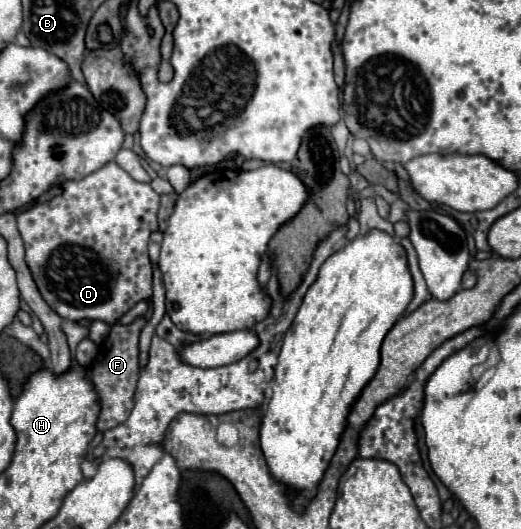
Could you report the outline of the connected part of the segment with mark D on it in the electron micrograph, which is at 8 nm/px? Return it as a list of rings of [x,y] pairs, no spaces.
[[[107,163],[103,165],[99,171],[87,175],[85,179],[79,179],[79,181],[69,181],[69,183],[63,183],[63,195],[47,201],[47,203],[37,203],[25,211],[21,211],[17,215],[17,227],[19,227],[19,233],[23,237],[23,243],[25,243],[25,261],[29,265],[29,271],[33,275],[33,281],[41,293],[41,297],[45,299],[45,303],[55,311],[59,313],[63,319],[71,319],[71,321],[77,321],[77,319],[99,319],[99,321],[105,321],[109,325],[113,325],[121,315],[125,315],[137,301],[141,299],[149,299],[151,297],[151,277],[153,277],[153,265],[149,261],[148,244],[149,235],[153,233],[153,223],[155,223],[155,229],[157,229],[157,211],[159,211],[159,195],[151,189],[149,183],[139,183],[135,181],[127,171],[123,171],[117,163]]]

